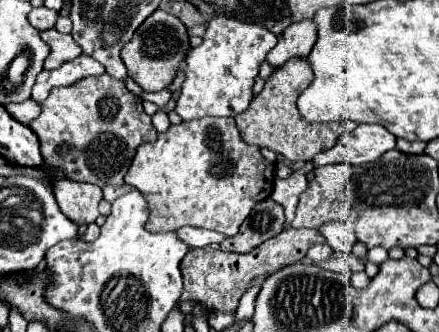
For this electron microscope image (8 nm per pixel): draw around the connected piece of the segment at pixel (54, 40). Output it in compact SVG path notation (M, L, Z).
M53 28L41 32L41 40L45 44L49 44L49 48L51 48L51 54L44 61L43 68L45 70L55 70L63 62L67 62L71 58L77 58L81 54L81 48L75 44L75 40L69 34L61 34Z

